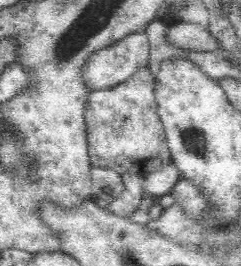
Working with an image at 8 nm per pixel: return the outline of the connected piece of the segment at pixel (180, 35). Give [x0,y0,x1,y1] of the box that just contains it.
[166,21,220,52]

